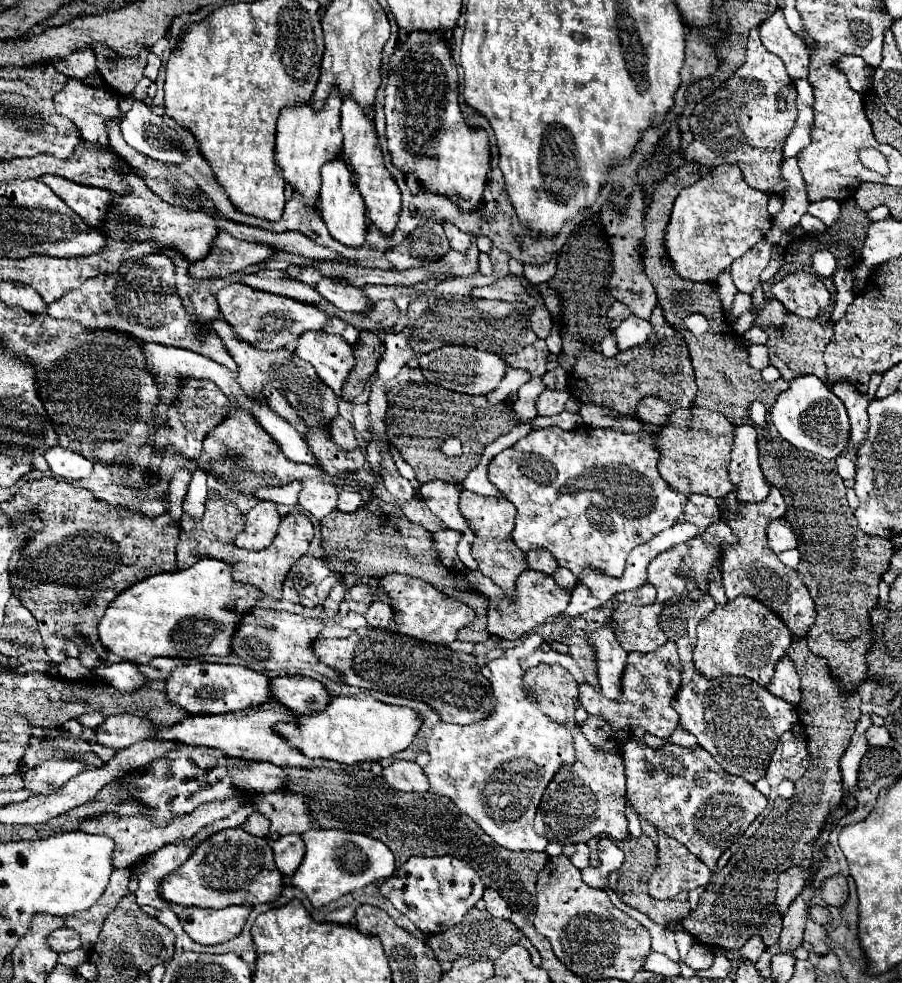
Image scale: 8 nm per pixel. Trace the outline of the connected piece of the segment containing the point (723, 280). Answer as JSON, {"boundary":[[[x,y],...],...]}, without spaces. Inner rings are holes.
{"boundary":[[[725,271],[725,275],[719,273],[717,285],[719,285],[719,295],[721,295],[721,301],[723,301],[723,309],[729,309],[731,301],[733,301],[733,295],[735,295],[735,285],[731,281],[729,271]]]}

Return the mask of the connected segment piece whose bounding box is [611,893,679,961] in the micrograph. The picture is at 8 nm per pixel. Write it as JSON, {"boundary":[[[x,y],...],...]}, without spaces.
{"boundary":[[[611,893],[611,901],[615,907],[619,907],[621,911],[629,913],[633,919],[637,919],[641,925],[645,925],[649,931],[651,931],[651,939],[653,939],[653,951],[657,953],[665,953],[669,959],[673,961],[679,961],[679,953],[677,953],[677,947],[675,947],[675,933],[665,929],[665,927],[659,927],[657,923],[651,923],[643,913],[637,913],[633,909],[627,909],[627,905],[623,905],[621,901],[617,901],[617,897]]]}

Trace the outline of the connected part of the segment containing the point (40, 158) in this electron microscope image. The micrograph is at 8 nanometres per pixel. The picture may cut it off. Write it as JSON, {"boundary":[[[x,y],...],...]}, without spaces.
{"boundary":[[[79,139],[73,155],[69,159],[55,159],[53,155],[35,155],[31,157],[31,169],[35,177],[41,177],[45,173],[53,173],[59,177],[65,177],[69,181],[75,181],[79,185],[89,185],[89,187],[99,187],[99,189],[109,189],[115,195],[129,195],[131,187],[127,183],[125,171],[117,169],[117,155],[111,151],[101,151],[99,145],[89,145],[85,139]]]}

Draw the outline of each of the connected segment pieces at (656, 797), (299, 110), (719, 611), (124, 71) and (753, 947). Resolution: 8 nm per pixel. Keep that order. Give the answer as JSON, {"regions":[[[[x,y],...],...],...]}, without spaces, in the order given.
{"regions":[[[[633,739],[625,745],[623,751],[625,761],[625,777],[627,777],[627,791],[625,791],[625,805],[635,811],[637,815],[645,817],[657,831],[677,839],[683,843],[695,857],[699,857],[711,871],[717,867],[717,859],[723,855],[725,849],[731,847],[733,841],[737,841],[745,829],[751,825],[751,821],[761,815],[769,801],[763,793],[755,789],[749,781],[743,777],[727,773],[705,749],[695,747],[679,747],[679,745],[663,745],[659,749],[643,747],[641,743],[635,743]]],[[[335,87],[331,91],[331,95],[327,97],[321,111],[315,111],[311,107],[311,101],[309,101],[309,103],[283,107],[279,113],[275,159],[277,159],[279,167],[283,169],[285,181],[295,191],[299,191],[303,195],[303,201],[307,205],[317,203],[319,187],[321,187],[321,177],[319,177],[321,165],[341,153],[343,135],[339,129],[339,119],[341,119],[339,109],[341,109],[341,93],[339,93],[339,87]]],[[[739,595],[725,605],[717,603],[697,627],[697,647],[693,649],[693,665],[705,679],[723,675],[749,677],[767,685],[771,681],[777,659],[781,659],[791,645],[791,631],[779,615],[751,595]]],[[[143,47],[139,51],[139,57],[119,57],[119,63],[117,63],[117,69],[111,71],[105,63],[103,63],[103,57],[105,53],[97,55],[97,69],[103,77],[105,83],[109,85],[119,85],[115,87],[117,93],[123,93],[123,95],[129,95],[135,87],[135,83],[141,79],[143,75],[143,69],[145,69],[145,63],[147,63],[147,47]]],[[[755,933],[755,935],[751,935],[751,939],[749,939],[739,951],[735,951],[735,953],[731,955],[731,957],[733,957],[733,967],[739,965],[739,959],[741,959],[741,957],[747,957],[751,963],[755,963],[765,951],[767,951],[767,947],[765,947],[761,935]]]]}

